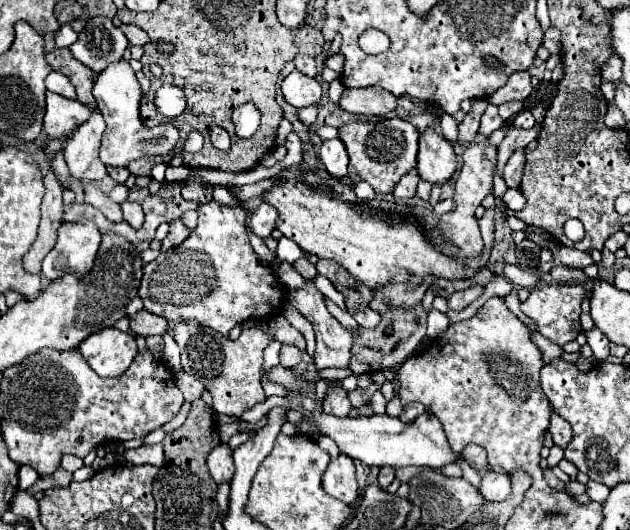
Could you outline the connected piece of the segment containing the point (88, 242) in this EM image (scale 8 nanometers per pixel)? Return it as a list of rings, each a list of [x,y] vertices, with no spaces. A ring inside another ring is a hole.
[[[92,221],[64,223],[54,249],[42,261],[42,275],[48,281],[62,277],[62,273],[84,277],[94,265],[100,241],[100,231]]]

